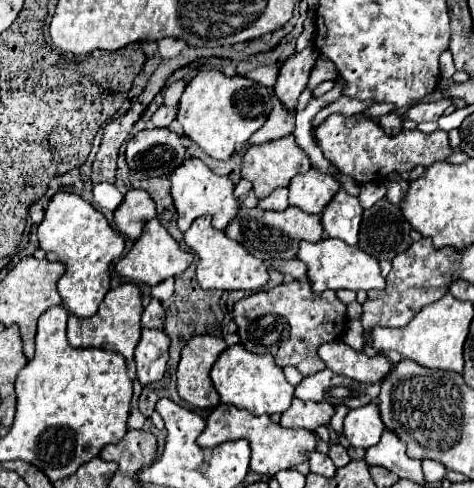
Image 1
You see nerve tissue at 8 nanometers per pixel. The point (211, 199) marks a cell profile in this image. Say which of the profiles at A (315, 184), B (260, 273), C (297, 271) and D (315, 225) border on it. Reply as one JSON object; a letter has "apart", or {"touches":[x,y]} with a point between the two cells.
{"A":"apart","B":{"touches":[211,223]},"C":"apart","D":{"touches":[233,218]}}

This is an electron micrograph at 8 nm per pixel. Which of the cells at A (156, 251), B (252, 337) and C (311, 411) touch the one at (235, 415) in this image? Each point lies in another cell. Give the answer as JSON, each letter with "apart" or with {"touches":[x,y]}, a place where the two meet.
{"A":"apart","B":"apart","C":{"touches":[295,428]}}

